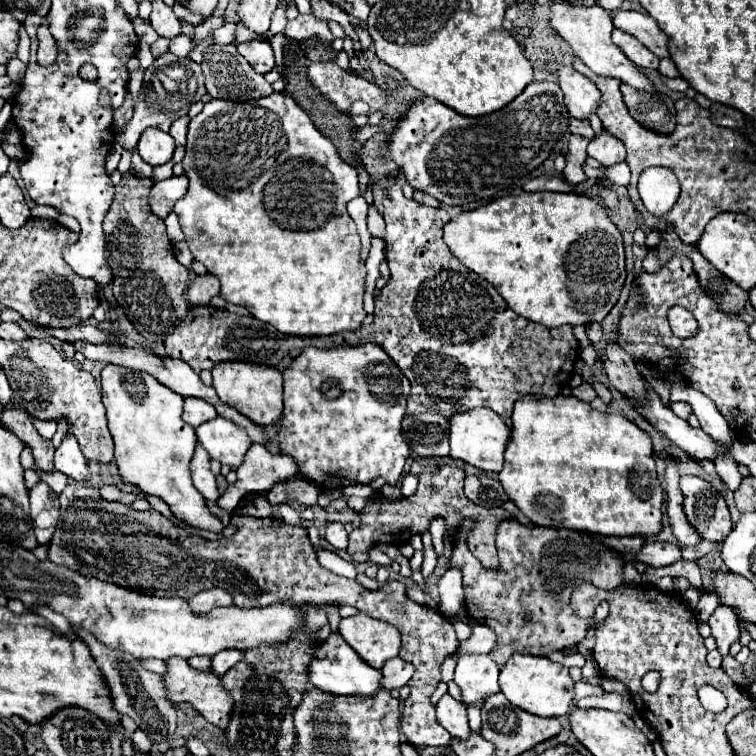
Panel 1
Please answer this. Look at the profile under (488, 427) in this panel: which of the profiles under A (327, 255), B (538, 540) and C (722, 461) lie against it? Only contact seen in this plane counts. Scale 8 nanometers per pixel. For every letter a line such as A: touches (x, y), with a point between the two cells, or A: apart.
A: apart
B: apart
C: apart

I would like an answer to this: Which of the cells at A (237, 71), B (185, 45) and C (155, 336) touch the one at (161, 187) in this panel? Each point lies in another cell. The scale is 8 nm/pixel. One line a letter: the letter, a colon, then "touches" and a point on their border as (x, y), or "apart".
A: apart
B: apart
C: touches (150, 207)

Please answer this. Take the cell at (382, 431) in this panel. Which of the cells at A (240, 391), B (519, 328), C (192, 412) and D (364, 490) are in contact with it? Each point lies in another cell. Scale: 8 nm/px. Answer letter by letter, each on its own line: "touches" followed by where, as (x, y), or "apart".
A: touches (282, 398)
B: touches (384, 352)
C: apart
D: touches (354, 484)

